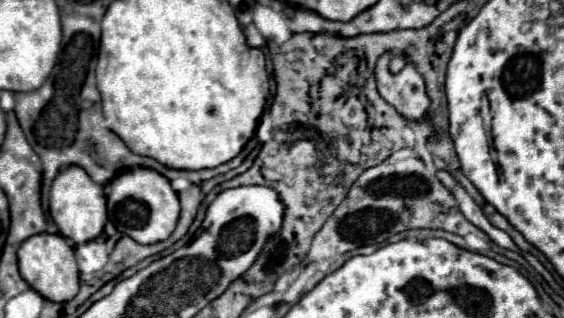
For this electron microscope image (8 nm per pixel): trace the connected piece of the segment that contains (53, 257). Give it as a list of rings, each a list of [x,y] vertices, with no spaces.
[[[42,232],[22,242],[18,250],[18,266],[22,278],[30,284],[30,288],[42,294],[46,300],[68,302],[78,294],[78,266],[74,260],[74,248],[60,234]]]

